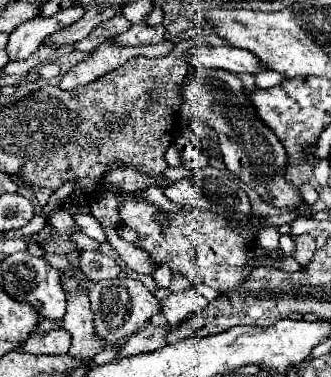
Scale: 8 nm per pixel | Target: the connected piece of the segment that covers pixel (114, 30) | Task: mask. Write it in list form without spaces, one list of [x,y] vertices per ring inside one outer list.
[[[113,16],[111,20],[105,20],[101,22],[87,38],[79,40],[75,46],[75,50],[81,50],[81,52],[93,52],[99,44],[103,44],[105,40],[113,38],[113,36],[119,36],[123,34],[125,30],[131,28],[131,22],[125,18],[125,16]]]

